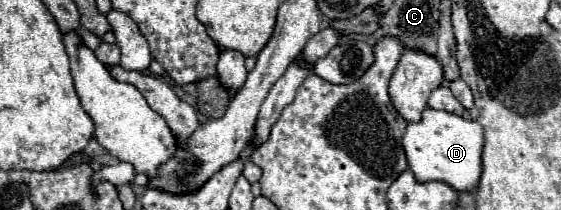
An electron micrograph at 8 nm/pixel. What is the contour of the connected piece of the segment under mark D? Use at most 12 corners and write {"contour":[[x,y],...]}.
{"contour":[[427,107],[403,149],[417,181],[473,191],[477,121]]}

